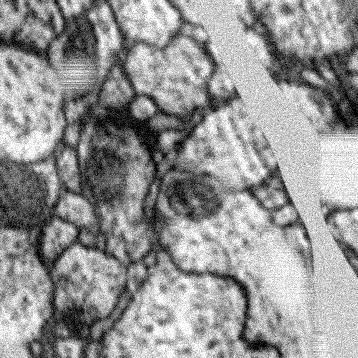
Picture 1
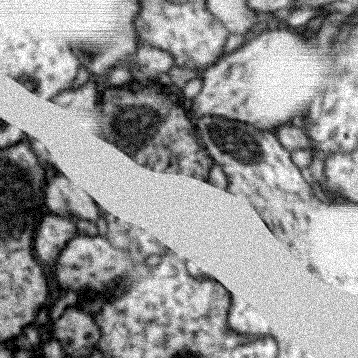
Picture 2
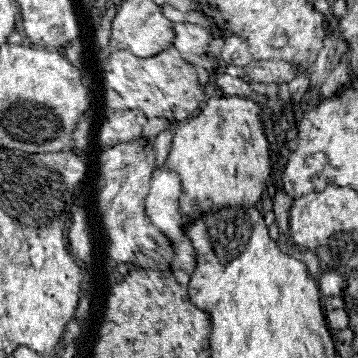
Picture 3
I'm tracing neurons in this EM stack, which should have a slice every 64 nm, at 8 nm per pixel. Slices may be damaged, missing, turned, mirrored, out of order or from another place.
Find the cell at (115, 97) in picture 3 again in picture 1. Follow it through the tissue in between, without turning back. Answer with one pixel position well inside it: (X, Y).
(173, 77)

